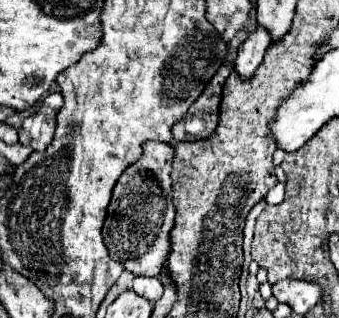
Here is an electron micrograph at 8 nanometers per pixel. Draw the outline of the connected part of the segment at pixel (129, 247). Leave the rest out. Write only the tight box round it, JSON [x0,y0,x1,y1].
[102,141,176,275]

